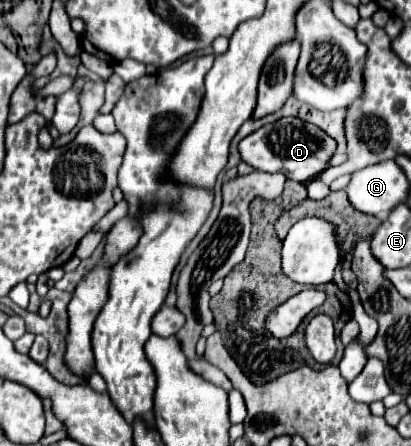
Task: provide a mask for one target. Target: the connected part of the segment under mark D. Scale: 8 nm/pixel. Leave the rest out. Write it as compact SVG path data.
M283 117L271 125L263 125L257 131L249 133L239 143L239 153L241 159L257 171L283 173L293 181L307 183L327 169L327 161L335 153L335 141L311 123L305 123L297 117Z

